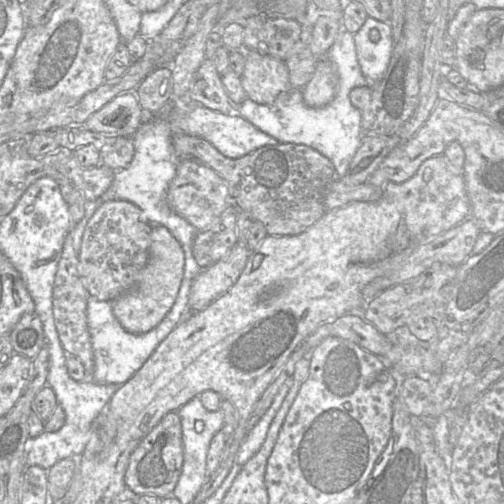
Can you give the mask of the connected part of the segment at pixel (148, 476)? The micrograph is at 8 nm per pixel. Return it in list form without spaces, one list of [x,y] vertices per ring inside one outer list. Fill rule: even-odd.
[[[176,412],[166,414],[132,452],[125,472],[126,488],[135,496],[154,495],[160,499],[173,492],[183,465],[183,440],[180,418]]]

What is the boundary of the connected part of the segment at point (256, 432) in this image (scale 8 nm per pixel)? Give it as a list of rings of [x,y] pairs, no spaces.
[[[291,379],[287,380],[281,386],[270,407],[245,437],[238,450],[236,464],[243,466],[253,455],[259,451],[266,439],[270,425],[279,411],[291,386]]]

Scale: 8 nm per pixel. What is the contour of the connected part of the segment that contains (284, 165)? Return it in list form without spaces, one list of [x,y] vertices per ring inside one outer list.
[[[174,133],[172,145],[179,159],[194,159],[214,170],[226,183],[231,204],[261,222],[267,236],[295,236],[315,224],[327,211],[324,197],[336,179],[331,161],[316,150],[301,144],[278,143],[263,146],[238,159],[223,156],[208,141]]]

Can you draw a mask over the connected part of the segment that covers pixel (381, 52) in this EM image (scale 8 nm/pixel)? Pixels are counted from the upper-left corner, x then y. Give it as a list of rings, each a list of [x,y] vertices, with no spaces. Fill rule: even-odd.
[[[368,16],[362,27],[353,34],[353,39],[366,86],[373,86],[383,78],[391,58],[394,42],[390,23]],[[372,29],[379,31],[380,38],[377,42],[372,42],[369,38]]]

